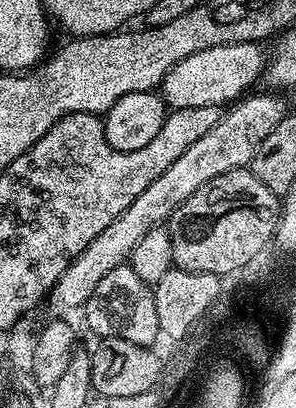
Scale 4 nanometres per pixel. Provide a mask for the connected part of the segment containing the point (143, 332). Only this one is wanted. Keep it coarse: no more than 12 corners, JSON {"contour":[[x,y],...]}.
{"contour":[[118,265],[84,304],[97,337],[155,345],[153,285]]}

